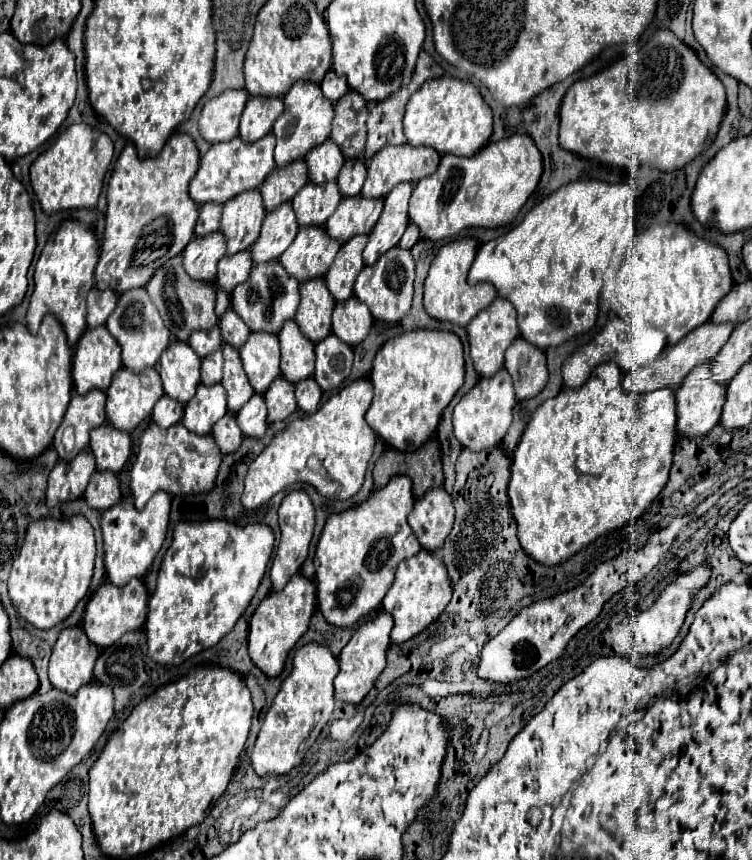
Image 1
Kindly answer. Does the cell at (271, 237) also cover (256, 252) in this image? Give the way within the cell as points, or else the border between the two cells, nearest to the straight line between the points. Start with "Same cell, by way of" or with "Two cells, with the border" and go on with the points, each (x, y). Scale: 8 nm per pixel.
Same cell, by way of (262, 246)

